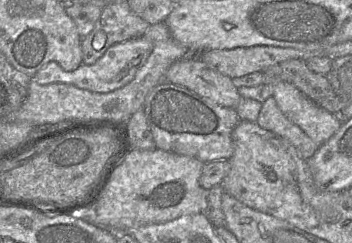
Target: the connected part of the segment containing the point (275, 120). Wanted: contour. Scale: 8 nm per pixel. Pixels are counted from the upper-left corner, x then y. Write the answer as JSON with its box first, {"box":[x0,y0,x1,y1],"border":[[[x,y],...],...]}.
{"box":[256,95,319,161],"border":[[[272,95],[262,103],[256,124],[289,142],[303,160],[308,161],[319,148],[299,127],[288,120]]]}

